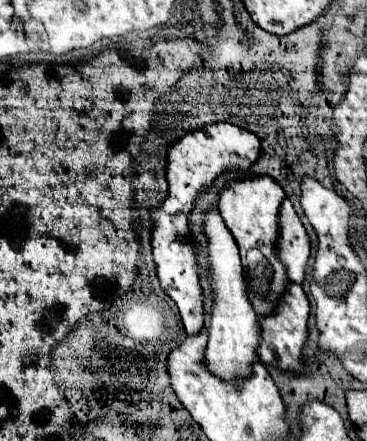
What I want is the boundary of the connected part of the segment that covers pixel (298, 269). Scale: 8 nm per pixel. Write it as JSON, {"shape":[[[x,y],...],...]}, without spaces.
{"shape":[[[284,199],[278,213],[278,257],[286,269],[286,275],[292,283],[304,281],[306,263],[310,257],[310,239],[304,231],[304,225],[300,223],[290,199]]]}

